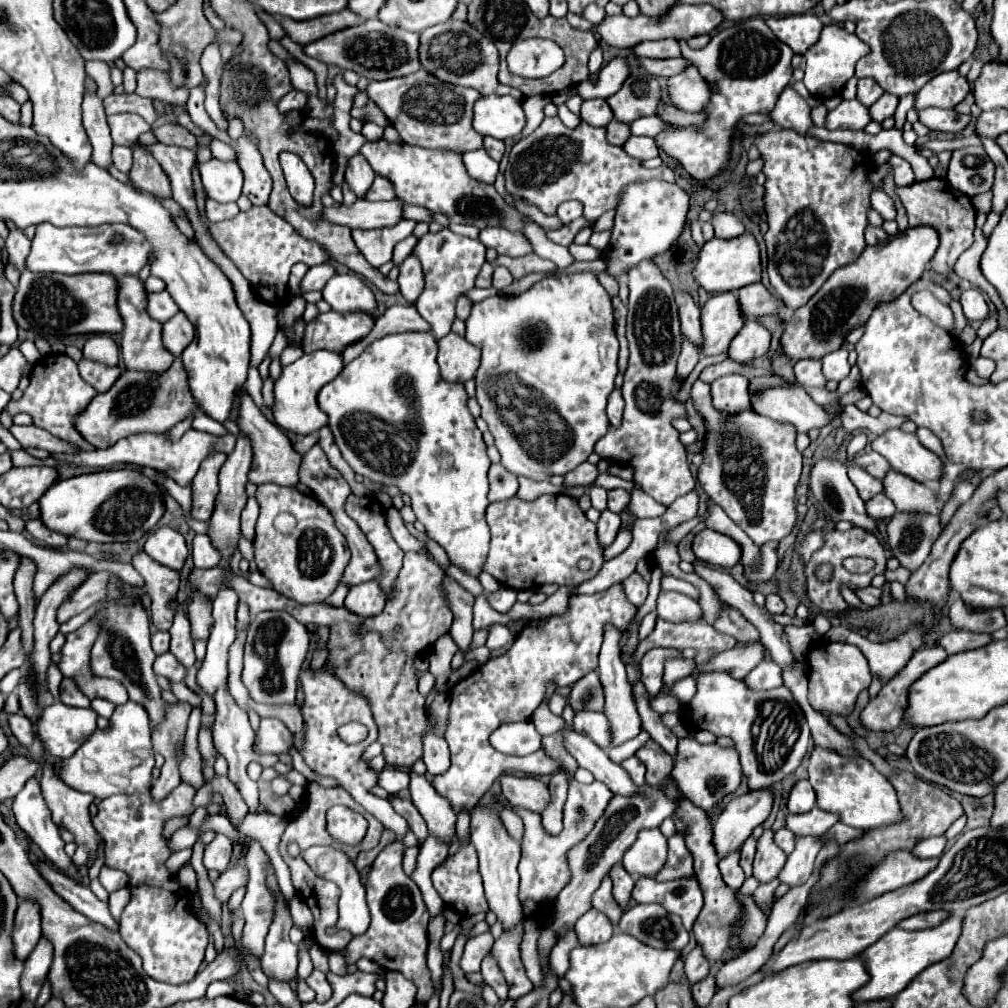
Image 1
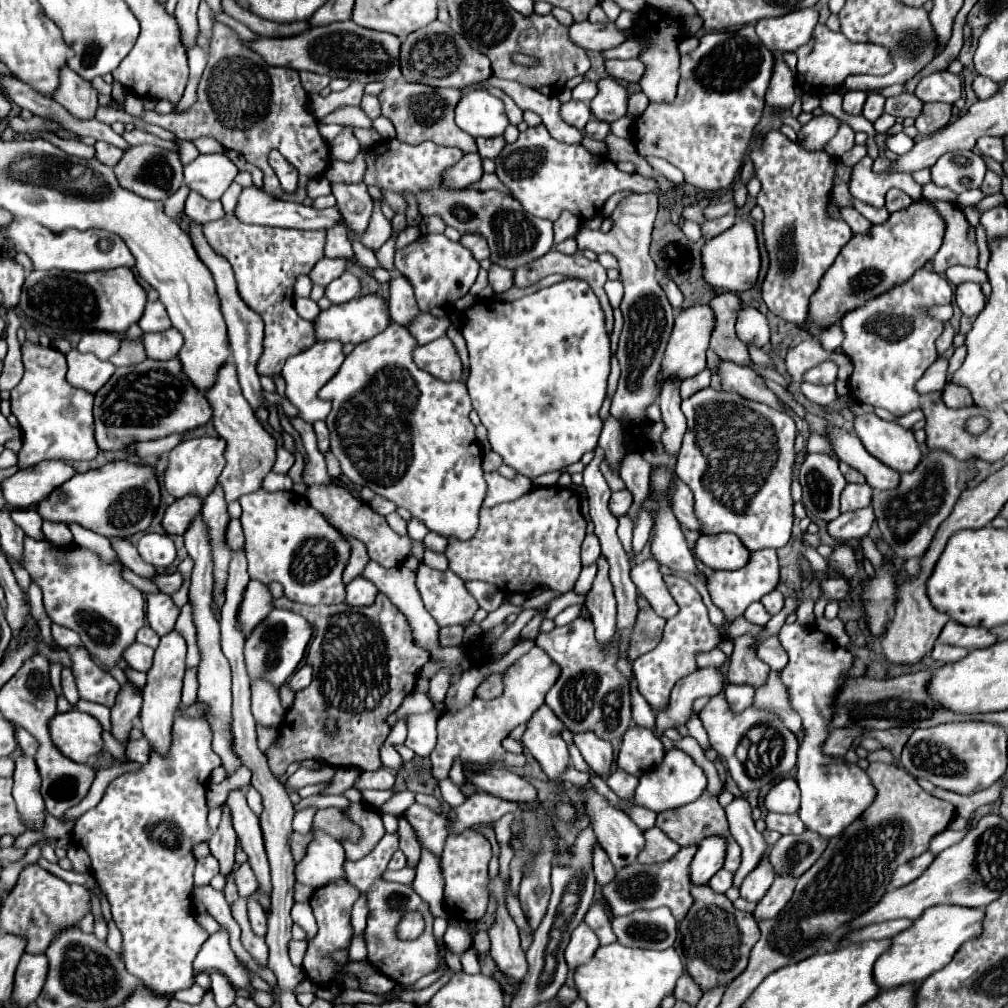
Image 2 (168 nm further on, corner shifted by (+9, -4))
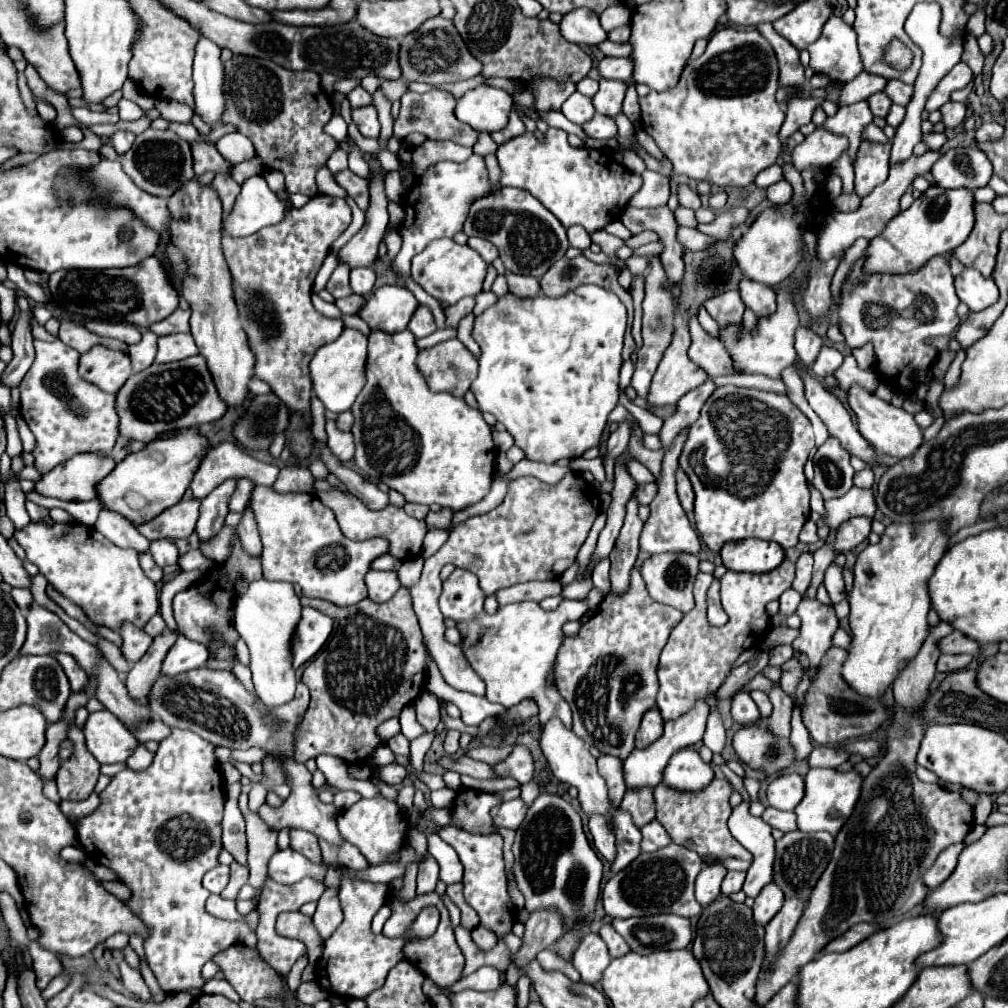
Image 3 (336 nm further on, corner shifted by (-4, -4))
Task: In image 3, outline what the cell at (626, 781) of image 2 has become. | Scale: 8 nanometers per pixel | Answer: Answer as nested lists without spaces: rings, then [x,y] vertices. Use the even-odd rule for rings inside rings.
[[[629,789],[621,801],[621,809],[633,817],[637,827],[647,825],[655,819],[653,789]]]

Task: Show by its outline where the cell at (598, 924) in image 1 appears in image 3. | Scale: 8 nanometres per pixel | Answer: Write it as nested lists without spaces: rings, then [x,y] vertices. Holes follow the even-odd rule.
[[[587,933],[581,939],[581,943],[577,945],[577,949],[573,951],[571,961],[573,961],[573,967],[581,975],[581,981],[593,985],[593,983],[601,981],[603,971],[611,963],[611,957],[607,953],[605,941],[595,933]]]

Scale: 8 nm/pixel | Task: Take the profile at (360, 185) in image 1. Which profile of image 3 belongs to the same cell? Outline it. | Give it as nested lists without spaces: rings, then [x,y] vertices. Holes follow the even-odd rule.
[[[373,105],[351,109],[351,117],[365,137],[373,137],[373,139],[379,137],[379,119],[377,119],[377,109]]]

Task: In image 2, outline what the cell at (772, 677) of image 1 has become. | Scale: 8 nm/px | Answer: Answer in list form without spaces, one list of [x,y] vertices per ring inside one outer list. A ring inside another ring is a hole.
[[[728,683],[728,687],[726,687],[724,693],[726,693],[726,699],[728,699],[730,707],[734,711],[742,711],[742,709],[746,709],[746,707],[750,707],[754,703],[756,689],[752,685],[748,685],[748,683],[742,683],[742,685]]]

